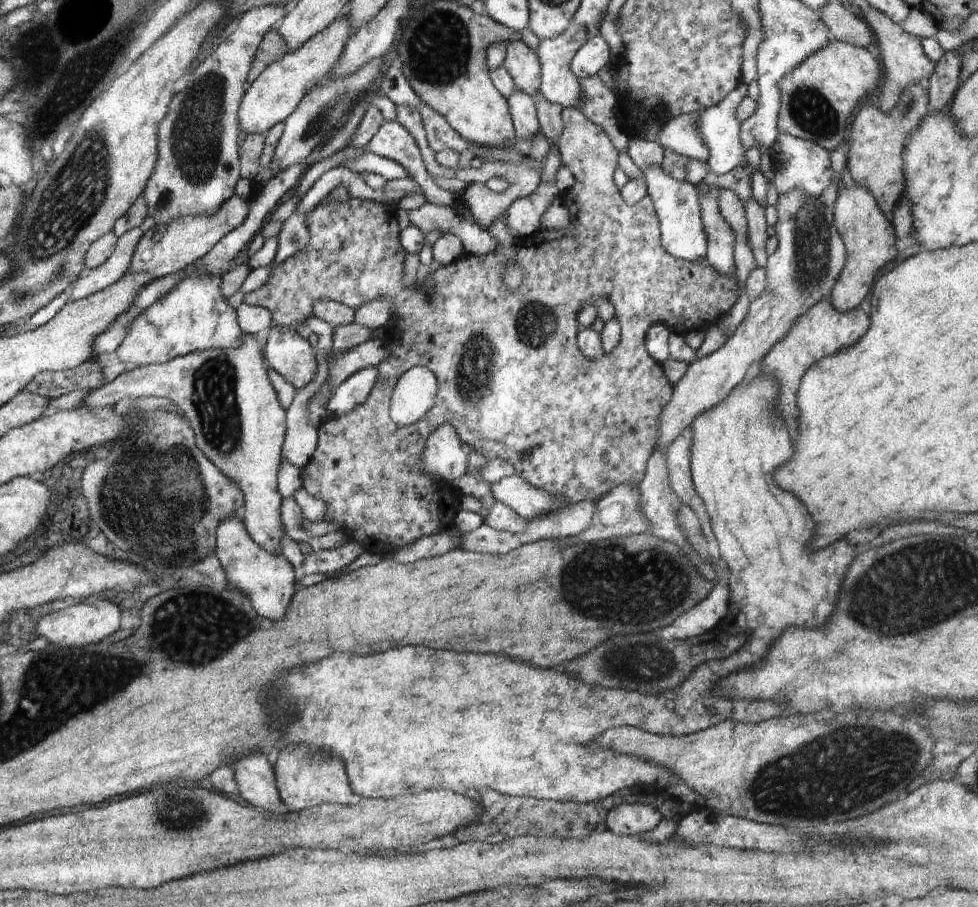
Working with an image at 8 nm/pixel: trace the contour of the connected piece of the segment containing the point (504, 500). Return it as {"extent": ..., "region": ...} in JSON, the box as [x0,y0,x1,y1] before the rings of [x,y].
{"extent":[489,474,572,520],"region":[[[516,474],[502,478],[500,482],[493,482],[489,486],[496,501],[509,506],[525,520],[540,518],[548,512],[554,512],[572,504],[570,500],[562,502],[556,496],[550,496],[544,490],[538,490]]]}

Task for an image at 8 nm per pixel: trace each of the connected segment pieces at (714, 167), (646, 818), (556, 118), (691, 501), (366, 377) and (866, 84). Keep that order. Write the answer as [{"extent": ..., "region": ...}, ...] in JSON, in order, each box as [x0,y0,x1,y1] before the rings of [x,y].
[{"extent":[695,83,771,208],"region":[[[740,83],[737,88],[728,92],[728,95],[720,103],[702,109],[697,114],[695,130],[697,131],[697,136],[703,143],[703,148],[708,150],[707,163],[710,166],[710,169],[716,175],[724,175],[737,168],[745,169],[751,177],[751,192],[753,198],[766,208],[766,190],[768,186],[771,186],[771,184],[763,176],[759,168],[752,168],[752,166],[748,164],[748,160],[746,160],[745,147],[740,141],[741,122],[737,118],[737,108],[746,96],[747,86]]]},{"extent":[605,803,661,836],"region":[[[622,803],[608,812],[605,818],[606,828],[614,834],[634,836],[650,832],[660,824],[661,812],[649,804]]]},{"extent":[533,90,563,156],"region":[[[540,90],[533,97],[536,101],[535,108],[537,109],[537,118],[540,124],[540,130],[551,143],[551,148],[559,156],[559,135],[563,130],[563,123],[561,120],[562,106],[555,103],[550,103],[541,94]]]},{"extent":[665,427,710,526],"region":[[[687,427],[668,447],[665,454],[667,474],[669,475],[670,486],[674,490],[678,499],[688,508],[691,508],[694,511],[694,514],[700,520],[702,526],[710,526],[710,520],[708,520],[708,514],[706,514],[706,508],[702,498],[698,496],[691,478],[691,431]]]},{"extent":[325,366,377,417],"region":[[[368,366],[340,384],[325,405],[325,410],[330,414],[330,417],[350,413],[358,406],[367,403],[369,393],[372,391],[377,377],[376,368]]]},{"extent":[777,38,881,151],"region":[[[830,38],[823,49],[810,54],[779,83],[777,128],[833,151],[846,142],[860,102],[879,88],[881,78],[880,64],[866,47]]]}]

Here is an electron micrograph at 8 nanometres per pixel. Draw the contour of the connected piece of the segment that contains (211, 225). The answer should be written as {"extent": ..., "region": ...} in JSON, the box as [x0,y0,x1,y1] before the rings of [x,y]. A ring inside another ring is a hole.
{"extent":[128,178,263,279],"region":[[[255,178],[251,182],[252,192],[248,198],[234,194],[227,202],[224,202],[216,215],[186,216],[174,220],[167,226],[155,225],[150,228],[136,244],[136,251],[132,256],[128,274],[145,273],[150,279],[158,279],[182,271],[189,265],[200,261],[226,234],[240,227],[246,221],[250,213],[250,201],[258,195],[263,186]]]}

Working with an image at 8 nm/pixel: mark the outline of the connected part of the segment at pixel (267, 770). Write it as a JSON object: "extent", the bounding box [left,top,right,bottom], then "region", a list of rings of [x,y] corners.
{"extent":[232,752,288,813],"region":[[[252,752],[252,754],[244,754],[242,758],[238,758],[232,764],[234,770],[234,778],[238,786],[239,794],[254,807],[262,808],[266,812],[285,813],[288,812],[288,806],[282,802],[276,786],[275,769],[272,768],[265,752]]]}

